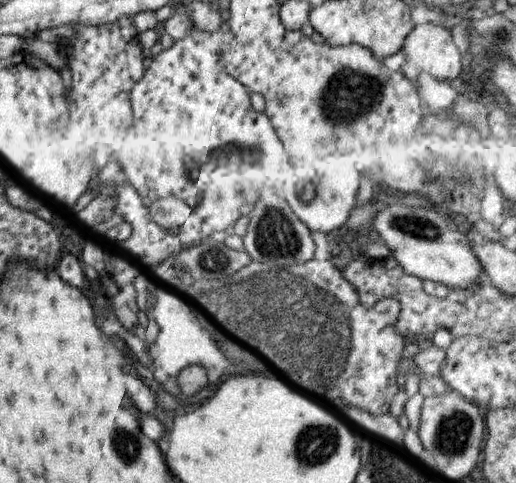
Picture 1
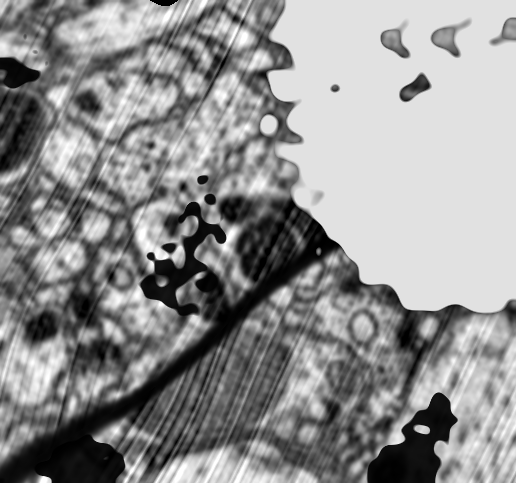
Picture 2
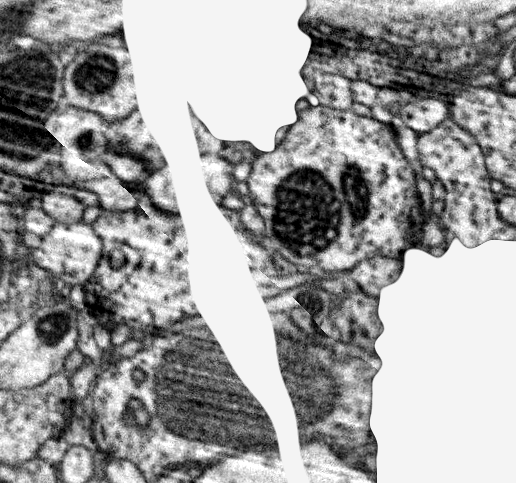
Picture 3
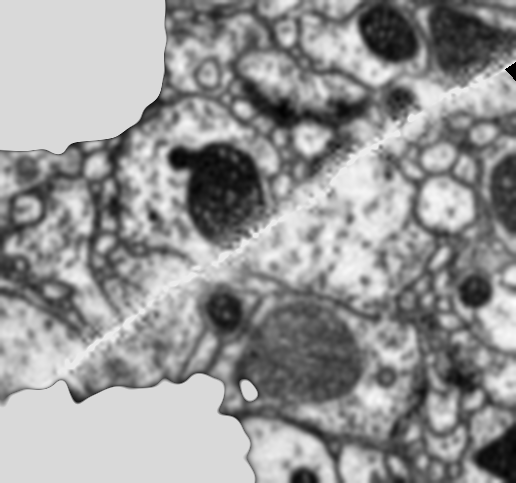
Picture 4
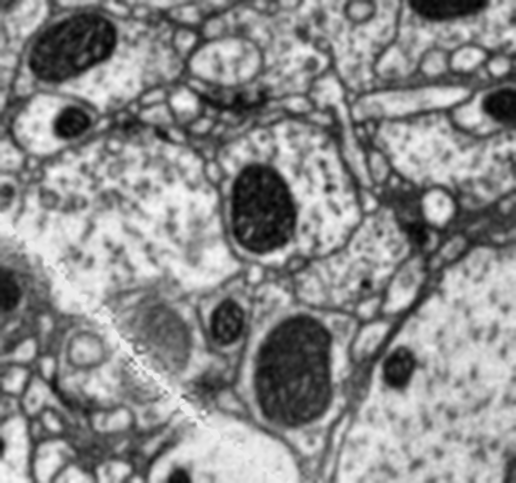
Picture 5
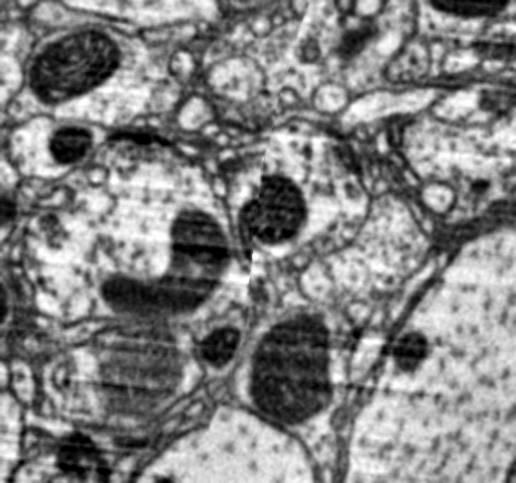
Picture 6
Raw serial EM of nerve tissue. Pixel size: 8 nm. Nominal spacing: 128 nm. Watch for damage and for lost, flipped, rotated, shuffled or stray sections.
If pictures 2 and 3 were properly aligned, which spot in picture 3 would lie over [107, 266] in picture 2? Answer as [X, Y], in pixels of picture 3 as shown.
[131, 252]

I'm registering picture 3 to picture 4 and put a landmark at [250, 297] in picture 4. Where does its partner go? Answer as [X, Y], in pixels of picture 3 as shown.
[296, 322]

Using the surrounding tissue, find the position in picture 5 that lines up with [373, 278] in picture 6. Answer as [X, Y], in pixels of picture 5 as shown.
[363, 285]

